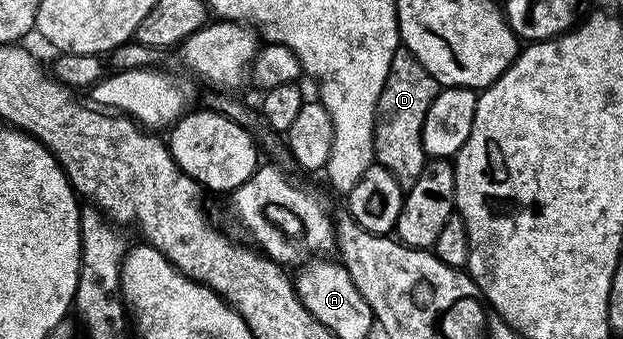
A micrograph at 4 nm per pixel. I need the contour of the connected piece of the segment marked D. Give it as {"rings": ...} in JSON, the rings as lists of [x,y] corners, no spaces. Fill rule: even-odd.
{"rings":[[[401,49],[396,52],[390,65],[390,73],[386,73],[386,85],[382,85],[380,100],[376,106],[376,129],[374,141],[375,162],[379,166],[390,169],[400,186],[407,189],[418,181],[426,162],[422,129],[426,125],[426,113],[430,113],[430,105],[440,95],[440,82],[414,56]]]}

